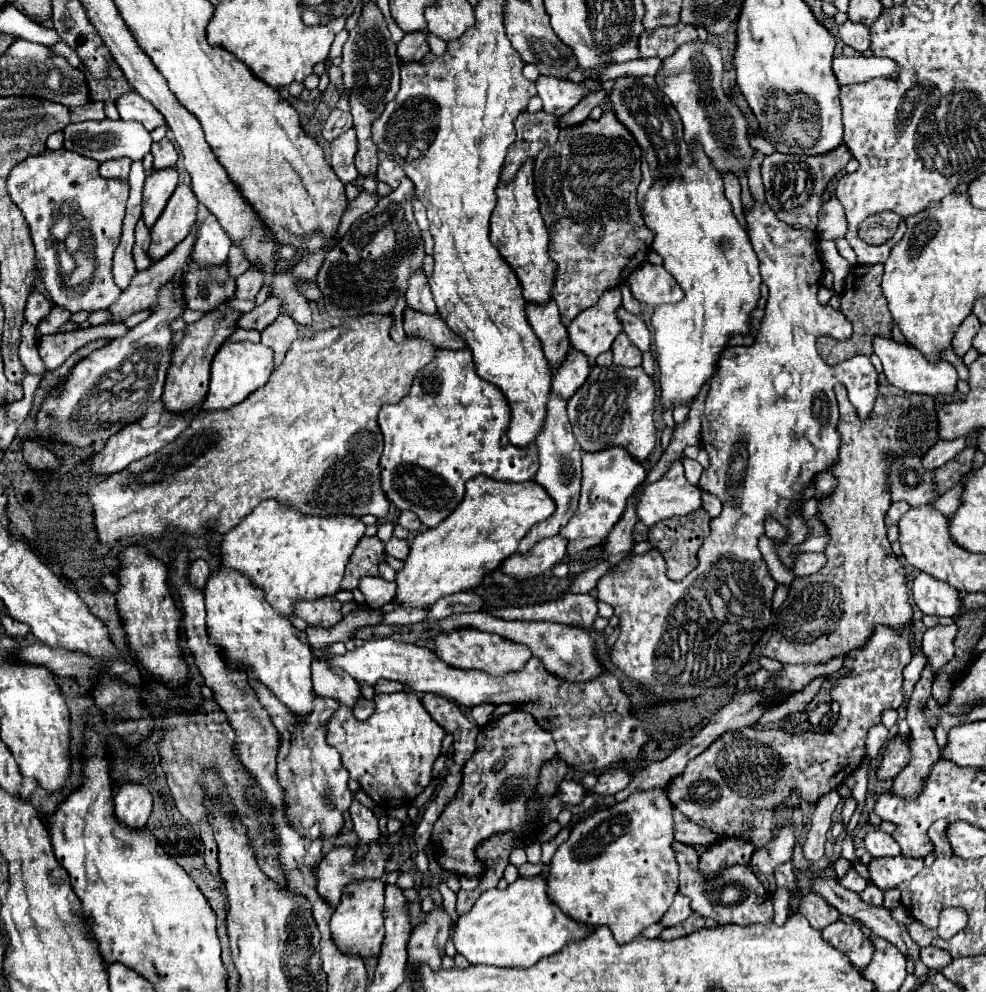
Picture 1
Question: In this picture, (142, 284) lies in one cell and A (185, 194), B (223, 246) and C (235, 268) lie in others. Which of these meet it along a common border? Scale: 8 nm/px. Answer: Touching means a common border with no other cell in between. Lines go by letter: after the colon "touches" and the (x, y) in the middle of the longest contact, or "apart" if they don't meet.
A: touches (173, 247)
B: touches (189, 249)
C: apart

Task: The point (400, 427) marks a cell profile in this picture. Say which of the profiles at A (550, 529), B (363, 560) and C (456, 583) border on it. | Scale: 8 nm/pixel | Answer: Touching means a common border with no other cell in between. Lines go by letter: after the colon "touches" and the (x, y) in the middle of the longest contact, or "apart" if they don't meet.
A: touches (537, 461)
B: apart
C: touches (465, 491)

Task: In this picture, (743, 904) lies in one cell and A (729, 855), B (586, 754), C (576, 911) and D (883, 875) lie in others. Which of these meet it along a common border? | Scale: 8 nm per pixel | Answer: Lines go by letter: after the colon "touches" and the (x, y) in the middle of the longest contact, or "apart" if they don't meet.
A: touches (716, 873)
B: apart
C: touches (677, 864)
D: apart

